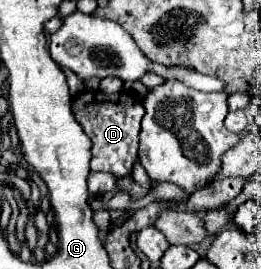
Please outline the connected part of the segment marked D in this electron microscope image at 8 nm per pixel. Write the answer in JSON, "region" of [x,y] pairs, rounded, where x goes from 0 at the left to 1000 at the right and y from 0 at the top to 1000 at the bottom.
{"region":[[[318,338],[295,353],[295,375],[280,375],[280,428],[356,524],[349,636],[425,636],[456,658],[502,651],[533,546],[533,457],[548,435],[548,375],[487,338],[456,338],[441,353],[402,353],[387,338]]]}

